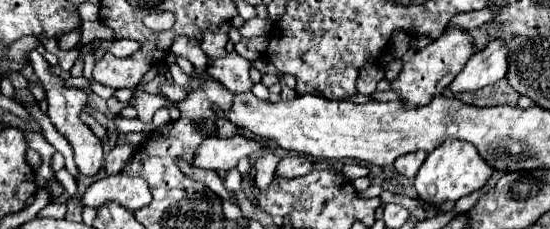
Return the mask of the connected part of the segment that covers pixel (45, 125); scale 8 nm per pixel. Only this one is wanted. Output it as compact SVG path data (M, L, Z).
M29 103L25 105L25 107L27 111L33 115L33 119L39 121L45 139L47 139L47 141L49 141L49 143L65 157L67 169L73 173L73 177L77 177L77 165L75 165L75 161L73 161L73 147L71 147L71 143L55 129L55 125L51 123L51 119L49 119L45 113L41 113L41 109L37 107L36 103Z

